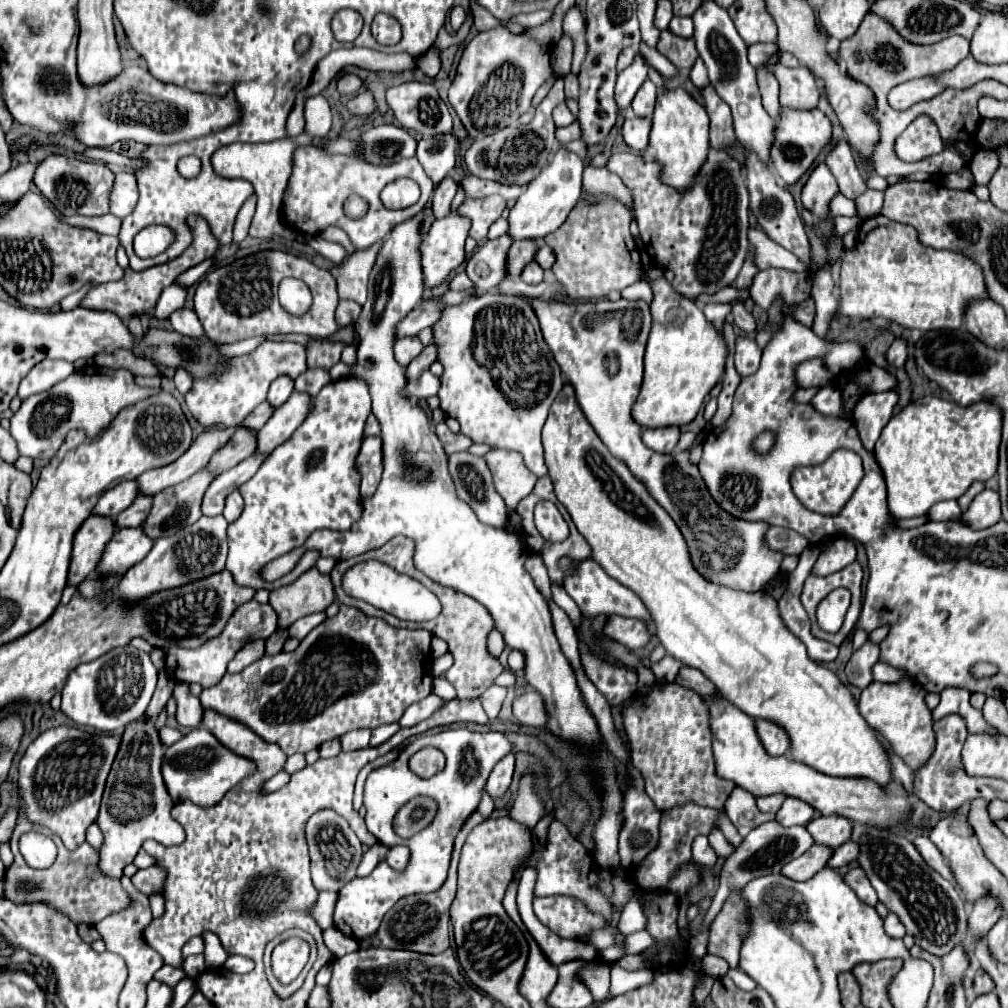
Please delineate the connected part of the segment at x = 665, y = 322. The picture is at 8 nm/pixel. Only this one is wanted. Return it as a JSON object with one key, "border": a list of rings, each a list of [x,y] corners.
{"border":[[[653,265],[646,271],[654,299],[652,307],[652,331],[644,357],[644,381],[640,395],[632,407],[632,417],[642,427],[682,427],[690,423],[710,389],[722,379],[726,363],[724,337],[706,321],[702,309],[684,299],[664,277],[664,269]]]}

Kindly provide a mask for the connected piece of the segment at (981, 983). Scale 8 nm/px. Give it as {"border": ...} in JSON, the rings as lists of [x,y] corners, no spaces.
{"border":[[[978,969],[978,971],[976,971],[976,977],[974,977],[974,993],[976,993],[976,995],[984,995],[984,993],[992,993],[992,991],[994,991],[992,979],[988,977],[986,971]]]}

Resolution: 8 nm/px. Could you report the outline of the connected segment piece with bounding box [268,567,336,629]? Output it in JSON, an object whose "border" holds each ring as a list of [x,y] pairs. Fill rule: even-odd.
{"border":[[[314,567],[302,573],[296,583],[272,591],[268,603],[278,615],[278,629],[288,629],[296,619],[324,611],[334,599],[330,575],[324,575]]]}

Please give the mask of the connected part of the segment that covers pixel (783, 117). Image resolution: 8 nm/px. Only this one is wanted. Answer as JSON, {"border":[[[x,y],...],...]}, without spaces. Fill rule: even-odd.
{"border":[[[782,107],[780,117],[776,121],[776,139],[774,139],[772,151],[770,151],[770,159],[772,159],[772,165],[778,173],[778,177],[786,185],[796,183],[800,179],[800,175],[806,173],[808,167],[814,163],[814,159],[818,157],[822,147],[830,141],[830,137],[832,137],[832,123],[824,113],[820,113],[820,109],[792,111],[788,107]]]}

